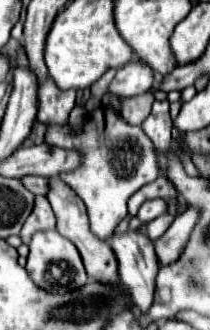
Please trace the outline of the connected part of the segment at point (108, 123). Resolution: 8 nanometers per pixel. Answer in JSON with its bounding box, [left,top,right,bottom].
[45,106,161,240]

